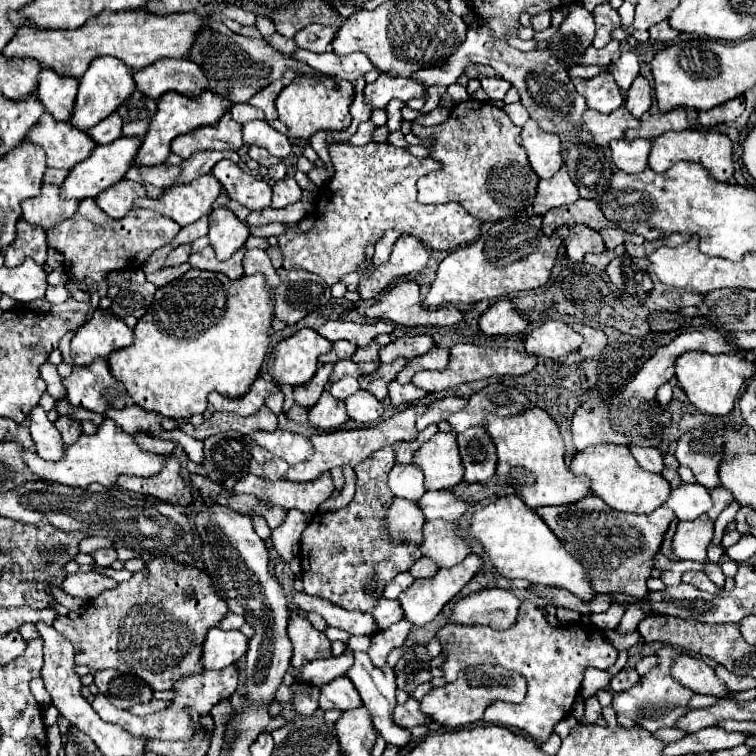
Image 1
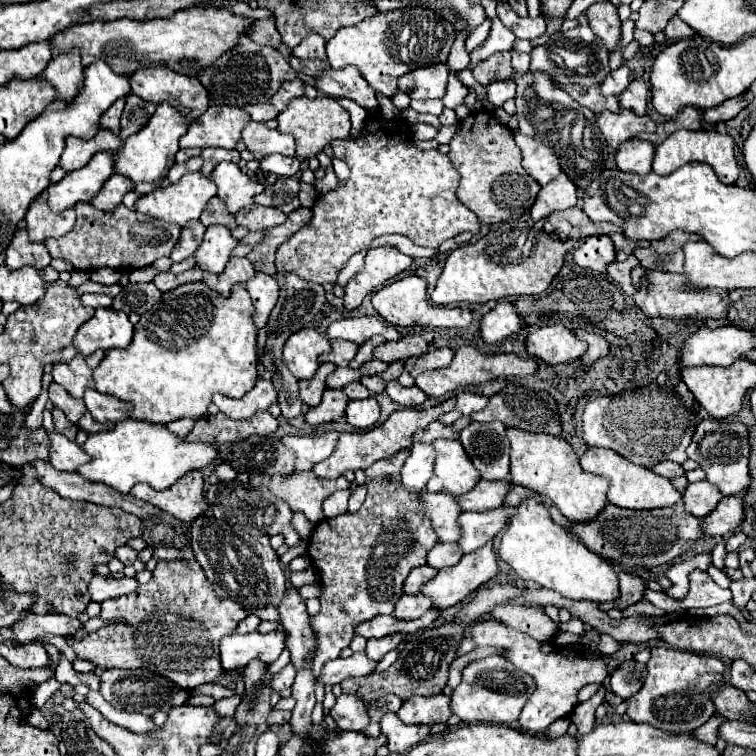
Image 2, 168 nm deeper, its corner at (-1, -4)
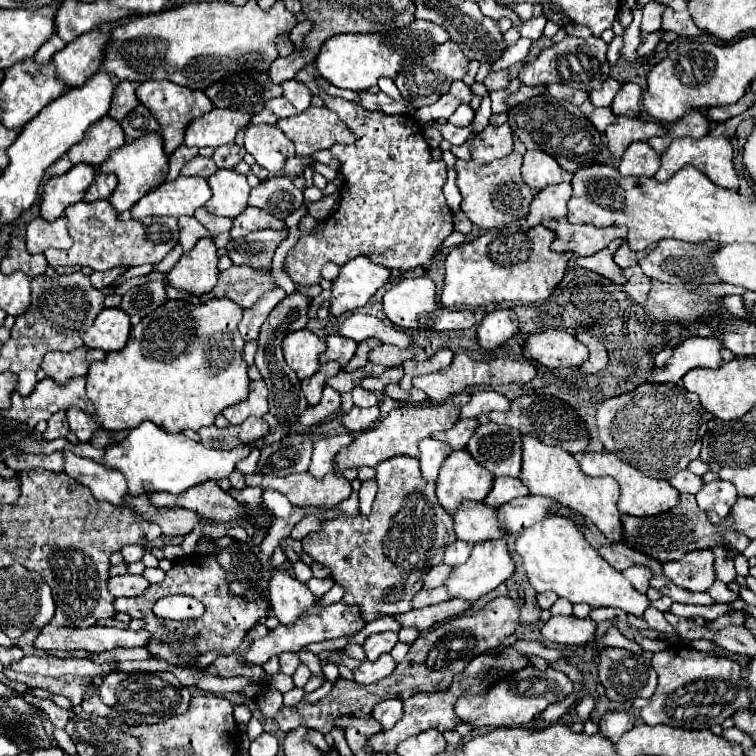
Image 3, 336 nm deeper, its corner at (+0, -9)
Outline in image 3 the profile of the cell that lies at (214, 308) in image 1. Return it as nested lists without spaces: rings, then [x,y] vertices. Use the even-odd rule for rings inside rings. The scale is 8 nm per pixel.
[[[211,299],[207,303],[201,303],[201,305],[191,305],[189,301],[167,301],[163,303],[159,309],[155,309],[151,315],[143,317],[141,323],[137,323],[133,329],[131,329],[131,337],[127,341],[127,345],[121,349],[121,351],[115,351],[115,353],[107,353],[105,361],[99,361],[95,365],[91,365],[89,373],[87,373],[87,397],[93,401],[93,407],[95,407],[95,417],[99,421],[99,425],[105,429],[105,431],[121,431],[121,429],[133,429],[137,427],[139,423],[143,421],[153,421],[157,427],[161,427],[163,431],[167,433],[181,433],[183,429],[193,429],[193,431],[199,431],[201,427],[209,427],[215,423],[215,417],[221,415],[221,411],[225,407],[231,407],[239,401],[243,401],[249,393],[249,377],[247,377],[247,363],[243,361],[243,337],[239,337],[239,331],[237,331],[237,325],[243,317],[243,309],[237,307],[233,301],[227,301],[227,299]],[[151,349],[183,349],[183,353],[179,353],[179,357],[171,357],[171,361],[155,361],[155,357],[151,357]]]

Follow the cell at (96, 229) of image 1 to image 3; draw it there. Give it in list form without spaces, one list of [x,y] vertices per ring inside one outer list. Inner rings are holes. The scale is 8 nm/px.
[[[79,201],[73,203],[65,209],[65,217],[69,221],[69,233],[73,237],[73,247],[67,251],[57,251],[57,249],[47,249],[45,257],[49,261],[49,265],[59,267],[59,265],[87,265],[93,271],[107,271],[113,267],[135,267],[135,265],[145,265],[145,263],[159,263],[177,243],[179,231],[177,231],[177,219],[175,217],[147,217],[145,221],[137,221],[137,219],[129,219],[127,223],[117,219],[117,211],[113,209],[113,205],[109,201]]]

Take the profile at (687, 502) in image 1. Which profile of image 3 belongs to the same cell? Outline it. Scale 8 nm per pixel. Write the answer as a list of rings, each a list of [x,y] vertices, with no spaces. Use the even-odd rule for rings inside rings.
[[[711,481],[705,483],[697,493],[697,505],[703,511],[715,511],[719,517],[727,517],[737,501],[737,489],[731,481]]]

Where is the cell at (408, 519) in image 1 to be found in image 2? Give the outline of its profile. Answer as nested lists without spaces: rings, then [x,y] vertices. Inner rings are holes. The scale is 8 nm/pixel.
[[[420,494],[422,502],[422,514],[430,518],[432,528],[438,536],[438,542],[456,542],[456,516],[460,514],[460,508],[456,508],[456,498],[448,494]]]

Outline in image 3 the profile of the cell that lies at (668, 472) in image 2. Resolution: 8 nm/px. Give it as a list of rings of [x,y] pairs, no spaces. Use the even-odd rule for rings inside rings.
[[[689,469],[685,471],[679,471],[675,477],[669,479],[669,483],[679,491],[679,493],[691,493],[691,495],[697,495],[699,489],[703,487],[703,479],[693,475]]]

